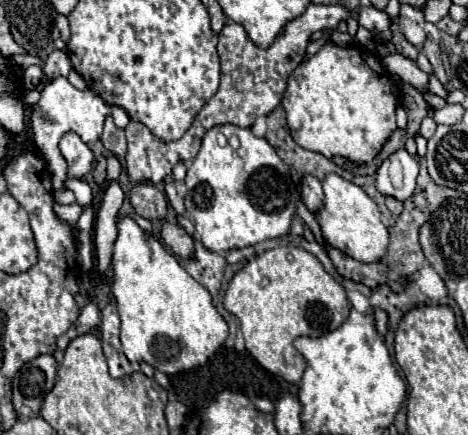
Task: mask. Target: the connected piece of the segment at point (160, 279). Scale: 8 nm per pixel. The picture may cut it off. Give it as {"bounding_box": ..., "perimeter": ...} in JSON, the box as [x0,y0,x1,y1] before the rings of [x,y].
{"bounding_box":[113,216,229,376],"perimeter":[[[121,216],[117,222],[119,234],[113,248],[113,296],[117,300],[117,310],[121,316],[121,346],[129,362],[147,362],[155,370],[175,376],[193,368],[203,366],[209,356],[217,352],[217,348],[225,342],[229,328],[227,322],[219,316],[211,302],[211,294],[199,282],[195,282],[185,268],[177,262],[173,254],[169,254],[163,244],[145,234],[135,220]]]}

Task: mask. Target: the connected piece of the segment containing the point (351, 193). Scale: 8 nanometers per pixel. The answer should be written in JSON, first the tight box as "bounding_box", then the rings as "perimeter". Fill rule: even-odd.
{"bounding_box":[315,174,389,262],"perimeter":[[[327,174],[323,178],[323,192],[325,198],[321,208],[315,212],[315,218],[321,226],[325,242],[361,262],[381,260],[387,252],[389,232],[387,226],[381,222],[381,212],[377,204],[359,186],[343,180],[337,174]]]}

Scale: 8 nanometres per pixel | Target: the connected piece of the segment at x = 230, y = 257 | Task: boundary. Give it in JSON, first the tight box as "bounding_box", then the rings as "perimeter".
{"bounding_box":[225,247,255,264],"perimeter":[[[247,247],[239,250],[231,250],[225,255],[227,263],[234,264],[255,254],[254,247]]]}

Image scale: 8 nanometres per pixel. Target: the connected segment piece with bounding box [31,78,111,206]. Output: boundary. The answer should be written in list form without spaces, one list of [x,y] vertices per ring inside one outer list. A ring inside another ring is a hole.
[[[55,78],[45,84],[41,92],[41,100],[31,112],[31,130],[33,130],[33,140],[35,146],[43,152],[47,169],[53,178],[53,188],[55,188],[55,200],[63,206],[75,204],[75,194],[69,190],[63,190],[63,182],[68,179],[67,163],[58,149],[59,138],[65,132],[77,132],[85,144],[93,144],[101,138],[103,134],[103,122],[111,114],[111,106],[93,90],[77,90],[75,86],[69,84],[67,78]]]

